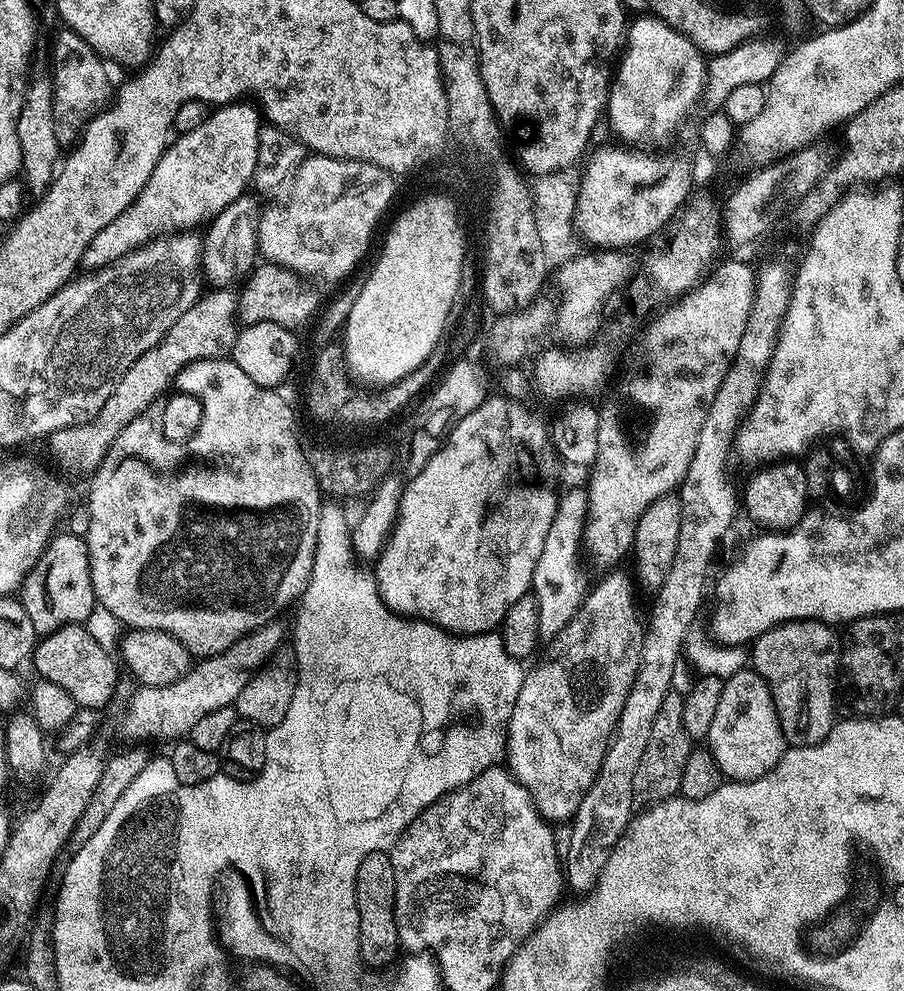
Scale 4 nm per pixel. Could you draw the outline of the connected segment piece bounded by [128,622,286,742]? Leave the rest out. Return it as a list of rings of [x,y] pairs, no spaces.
[[[273,622],[254,630],[249,636],[244,636],[234,646],[230,646],[222,654],[209,656],[193,663],[189,667],[187,674],[178,678],[178,682],[170,682],[166,686],[154,686],[146,688],[137,687],[137,692],[133,694],[132,701],[128,704],[128,736],[132,742],[144,742],[140,740],[168,740],[176,742],[181,738],[187,737],[188,732],[194,726],[194,722],[199,722],[206,714],[214,710],[222,710],[222,706],[235,705],[238,694],[246,687],[246,682],[258,669],[264,667],[273,659],[272,656],[280,648],[280,643],[286,640],[286,628],[280,622]]]

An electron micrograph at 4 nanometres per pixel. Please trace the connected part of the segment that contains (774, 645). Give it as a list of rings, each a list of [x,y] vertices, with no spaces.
[[[790,620],[786,624],[777,624],[775,628],[771,628],[769,632],[763,632],[759,638],[751,645],[752,664],[751,667],[756,673],[768,683],[768,689],[772,695],[772,701],[776,707],[778,714],[778,722],[784,731],[785,741],[792,746],[803,746],[806,744],[817,744],[822,742],[830,734],[832,725],[837,723],[838,715],[836,716],[836,696],[838,700],[838,673],[842,668],[842,644],[836,641],[837,629],[831,624],[825,624],[823,620]]]

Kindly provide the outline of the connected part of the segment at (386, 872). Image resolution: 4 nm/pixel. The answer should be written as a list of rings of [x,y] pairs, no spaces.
[[[384,851],[366,854],[355,874],[355,905],[359,914],[359,948],[361,963],[370,970],[383,970],[396,962],[401,942],[396,926],[397,882],[391,855]]]

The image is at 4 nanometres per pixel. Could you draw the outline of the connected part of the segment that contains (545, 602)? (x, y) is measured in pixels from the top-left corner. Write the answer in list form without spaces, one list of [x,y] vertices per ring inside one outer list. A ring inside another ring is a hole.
[[[583,487],[572,488],[565,496],[561,495],[557,499],[554,522],[550,522],[550,531],[546,533],[546,542],[542,545],[542,554],[538,558],[538,566],[534,566],[534,578],[530,589],[531,595],[535,596],[538,602],[538,630],[541,641],[550,642],[555,636],[563,633],[584,602],[586,587],[584,588],[584,578],[576,562],[576,555],[581,555],[582,552],[584,520],[587,516],[588,493]]]

